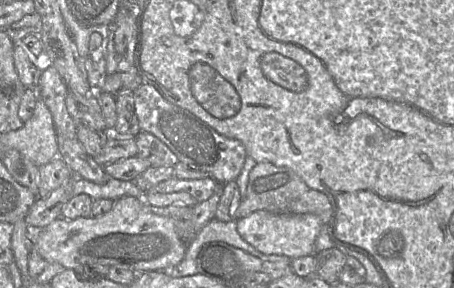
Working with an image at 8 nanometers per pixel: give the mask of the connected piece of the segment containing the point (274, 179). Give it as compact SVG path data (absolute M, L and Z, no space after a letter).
M270 162L256 163L250 171L246 195L237 210L237 218L243 218L259 210L274 214L314 214L324 225L331 224L334 214L333 202L327 195L309 187L291 169Z

